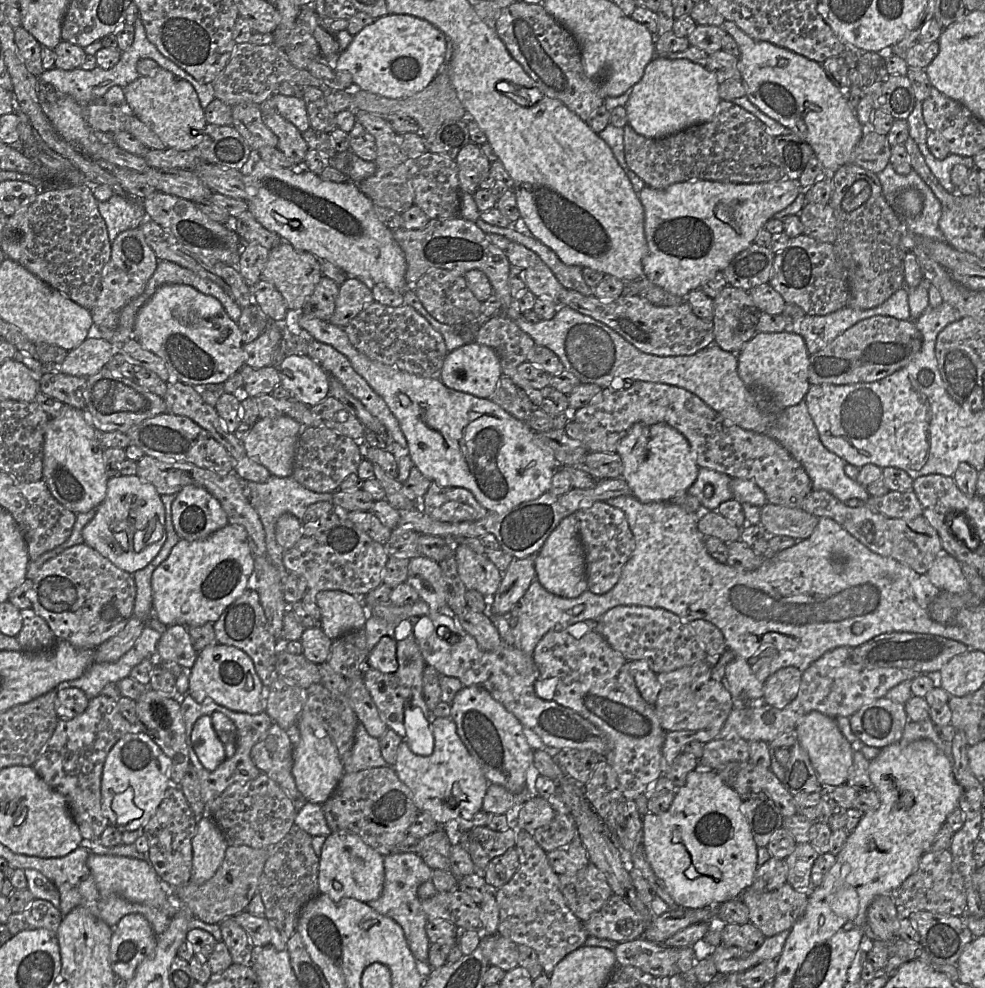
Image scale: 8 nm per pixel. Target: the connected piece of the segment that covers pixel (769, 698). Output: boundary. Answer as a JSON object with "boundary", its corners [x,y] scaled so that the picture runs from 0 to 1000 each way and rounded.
{"boundary":[[[808,675],[792,676],[778,687],[774,710],[788,717],[796,717],[809,704],[813,686],[814,680]]]}

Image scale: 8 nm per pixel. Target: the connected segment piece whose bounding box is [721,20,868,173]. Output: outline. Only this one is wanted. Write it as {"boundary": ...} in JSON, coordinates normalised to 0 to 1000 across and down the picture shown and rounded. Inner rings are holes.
{"boundary":[[[736,20],[732,27],[745,38],[750,48],[750,71],[760,102],[778,117],[802,131],[820,145],[825,151],[826,159],[832,163],[839,174],[847,175],[862,165],[867,151],[881,129],[872,123],[862,101],[858,98],[858,92],[843,80],[834,64],[782,43],[766,40],[743,21]]]}

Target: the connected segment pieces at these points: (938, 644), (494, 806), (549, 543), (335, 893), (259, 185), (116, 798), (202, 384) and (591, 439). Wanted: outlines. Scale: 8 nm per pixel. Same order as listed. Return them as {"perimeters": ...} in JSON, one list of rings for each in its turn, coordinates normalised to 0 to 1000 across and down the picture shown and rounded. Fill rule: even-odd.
{"perimeters":[[[[924,640],[894,642],[866,656],[864,668],[871,674],[886,676],[921,676],[935,682],[952,680],[965,666],[982,659],[981,653],[951,643]]],[[[539,775],[536,783],[533,798],[526,804],[521,804],[509,795],[495,795],[490,810],[490,821],[502,825],[513,825],[519,821],[527,821],[528,818],[537,811],[543,804],[543,788],[547,781],[542,775]]],[[[580,520],[569,527],[548,557],[543,561],[542,572],[544,587],[555,598],[563,602],[582,605],[597,597],[594,566],[585,520]]],[[[336,842],[324,867],[324,902],[338,912],[357,909],[369,914],[384,910],[390,898],[390,866],[357,842]]],[[[255,152],[251,165],[244,172],[252,196],[251,214],[271,233],[281,237],[286,244],[298,251],[314,255],[325,264],[334,264],[346,271],[354,280],[377,283],[397,294],[411,297],[418,291],[411,281],[412,263],[410,256],[399,240],[399,235],[383,220],[379,204],[356,183],[340,185],[330,183],[323,177],[306,169],[276,169],[266,163],[261,154]]],[[[131,741],[111,760],[103,785],[103,816],[113,835],[123,842],[144,839],[157,824],[173,795],[174,770],[148,743]]],[[[168,287],[140,315],[134,341],[163,362],[177,385],[206,394],[225,390],[248,370],[246,337],[217,301],[187,287]]],[[[636,386],[635,393],[612,394],[609,401],[600,409],[584,416],[582,428],[588,431],[587,444],[584,445],[589,446],[597,459],[624,459],[629,446],[646,428],[655,430],[675,428],[688,435],[697,444],[711,474],[721,474],[738,480],[742,484],[753,484],[765,488],[776,497],[780,509],[812,514],[817,503],[825,497],[824,487],[813,469],[787,444],[753,434],[735,424],[706,399],[684,390]]]]}

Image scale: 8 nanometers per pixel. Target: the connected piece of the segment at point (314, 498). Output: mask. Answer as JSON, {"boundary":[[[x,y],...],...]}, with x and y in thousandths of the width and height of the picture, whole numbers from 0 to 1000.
{"boundary":[[[275,481],[274,484],[267,489],[250,489],[250,502],[252,503],[256,512],[260,515],[267,531],[269,539],[270,562],[274,568],[286,579],[288,591],[288,585],[293,579],[288,574],[287,557],[281,551],[280,547],[280,529],[282,524],[289,519],[294,519],[307,526],[310,517],[316,510],[326,507],[337,507],[338,499],[324,499],[314,496],[302,488],[297,482],[285,484]]]}

